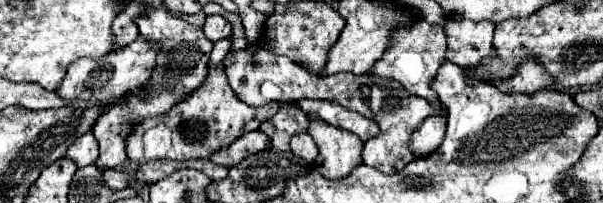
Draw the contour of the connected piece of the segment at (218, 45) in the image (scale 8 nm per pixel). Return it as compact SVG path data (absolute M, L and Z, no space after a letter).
M229 38L215 42L215 48L209 58L209 74L203 80L201 88L197 88L195 94L191 94L191 98L185 98L183 102L175 104L167 118L163 118L163 120L159 120L157 116L145 118L137 128L133 128L131 136L127 138L127 156L131 162L135 162L135 164L149 162L149 158L145 156L143 134L147 130L155 128L157 124L163 124L171 130L171 140L169 140L171 144L169 144L165 158L185 162L185 160L195 160L195 158L209 158L215 150L219 150L219 148L231 144L235 138L239 138L239 134L257 130L261 122L265 122L267 118L271 118L279 110L277 102L255 108L255 106L241 102L237 98L237 94L233 94L233 90L227 82L227 76L225 76L225 66L223 66L223 60L229 54L229 48L231 48Z

